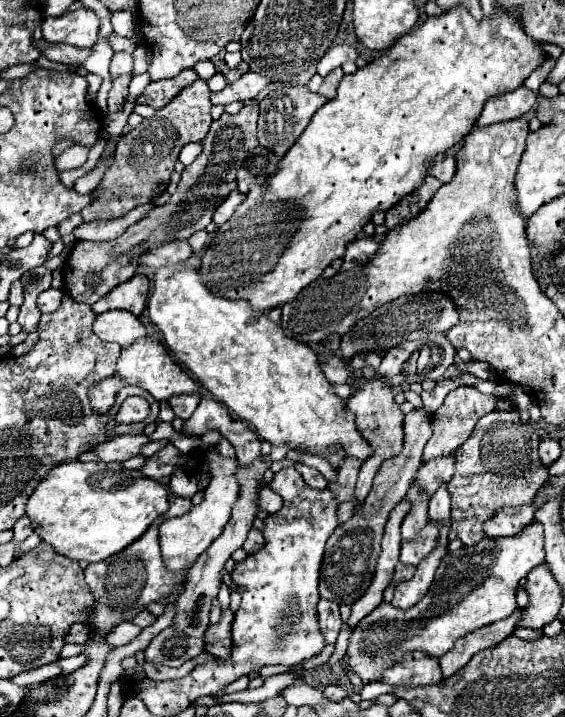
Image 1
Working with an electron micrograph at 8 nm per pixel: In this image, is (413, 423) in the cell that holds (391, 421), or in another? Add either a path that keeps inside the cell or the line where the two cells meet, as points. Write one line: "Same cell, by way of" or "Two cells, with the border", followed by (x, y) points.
Two cells, with the border (383, 461), (387, 460), (388, 458), (393, 458), (395, 455), (398, 455), (401, 452), (403, 444), (403, 421), (405, 415)

